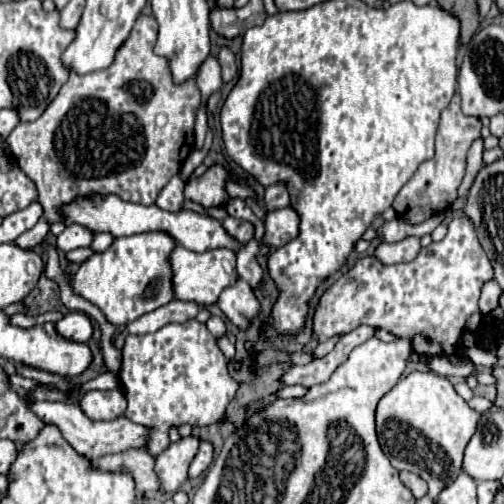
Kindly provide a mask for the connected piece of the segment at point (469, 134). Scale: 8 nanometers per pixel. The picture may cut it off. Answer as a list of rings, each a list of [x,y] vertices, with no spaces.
[[[455,94],[449,106],[441,112],[439,130],[435,138],[435,156],[427,162],[423,162],[413,178],[399,190],[395,196],[393,208],[397,216],[407,224],[421,224],[427,218],[441,214],[451,206],[451,202],[457,198],[459,184],[465,176],[465,154],[475,138],[481,136],[481,122],[475,116],[465,116],[459,108],[459,96]]]

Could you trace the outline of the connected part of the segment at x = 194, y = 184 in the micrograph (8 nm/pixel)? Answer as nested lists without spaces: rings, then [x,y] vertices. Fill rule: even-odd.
[[[213,164],[207,168],[207,172],[201,178],[189,180],[185,186],[185,198],[199,202],[205,208],[213,206],[225,206],[229,200],[229,194],[225,190],[229,182],[229,172],[221,164]]]

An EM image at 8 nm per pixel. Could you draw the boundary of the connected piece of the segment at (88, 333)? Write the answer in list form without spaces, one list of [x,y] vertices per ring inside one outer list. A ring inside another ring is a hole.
[[[67,312],[63,320],[55,324],[55,328],[63,338],[75,342],[87,342],[93,336],[93,324],[85,312]]]

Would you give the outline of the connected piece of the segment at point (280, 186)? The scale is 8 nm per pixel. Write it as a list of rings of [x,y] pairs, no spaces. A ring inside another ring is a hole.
[[[275,182],[275,184],[271,184],[271,186],[265,190],[263,206],[265,206],[267,212],[289,206],[289,190],[287,190],[287,184],[285,184],[285,182]]]

